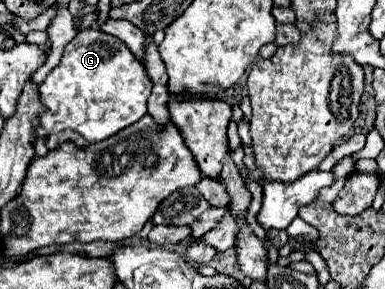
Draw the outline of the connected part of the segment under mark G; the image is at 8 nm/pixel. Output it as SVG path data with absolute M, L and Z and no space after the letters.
M86 28L66 46L60 64L48 74L38 90L44 106L44 114L38 116L38 120L44 132L58 134L74 130L92 144L114 136L146 114L152 82L144 64L134 58L122 40L102 30Z

